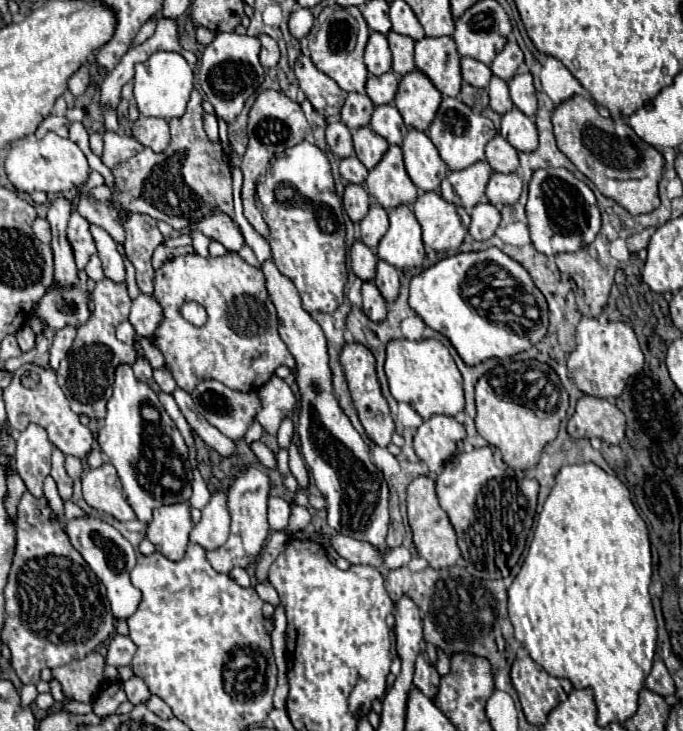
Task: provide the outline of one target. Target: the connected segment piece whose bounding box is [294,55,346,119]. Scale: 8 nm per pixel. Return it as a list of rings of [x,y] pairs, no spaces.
[[[304,55],[298,57],[294,71],[306,99],[322,117],[330,119],[340,115],[340,109],[346,101],[346,93],[338,87],[336,81],[332,81],[328,75],[318,71],[316,65],[310,61],[310,57]]]

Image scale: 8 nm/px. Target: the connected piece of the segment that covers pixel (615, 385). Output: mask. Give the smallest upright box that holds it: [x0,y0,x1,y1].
[568,317,644,399]

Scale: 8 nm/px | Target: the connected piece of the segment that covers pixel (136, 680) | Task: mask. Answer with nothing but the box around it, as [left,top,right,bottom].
[124,677,150,705]

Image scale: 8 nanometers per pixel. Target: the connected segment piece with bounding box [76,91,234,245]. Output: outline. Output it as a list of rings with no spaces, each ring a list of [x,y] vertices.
[[[198,91],[192,93],[186,115],[180,119],[170,119],[170,135],[172,141],[166,151],[154,153],[150,149],[142,149],[142,153],[134,155],[130,161],[124,161],[112,167],[114,185],[108,185],[112,197],[106,201],[96,201],[90,193],[80,191],[76,211],[88,219],[104,227],[116,243],[122,245],[126,234],[122,221],[118,221],[118,209],[126,209],[128,213],[148,213],[160,221],[170,223],[174,229],[188,229],[190,221],[196,217],[208,215],[212,209],[222,209],[230,217],[234,217],[232,205],[232,175],[228,167],[228,159],[222,151],[220,143],[212,143],[202,127],[202,95]]]

